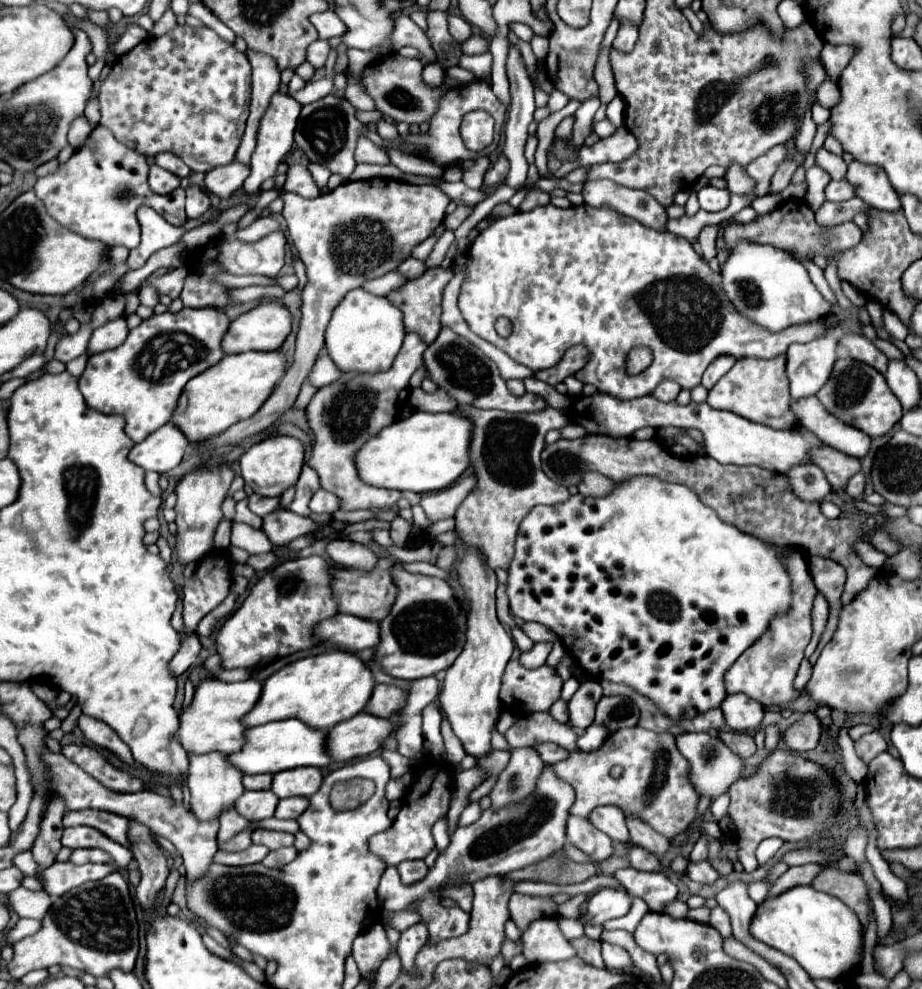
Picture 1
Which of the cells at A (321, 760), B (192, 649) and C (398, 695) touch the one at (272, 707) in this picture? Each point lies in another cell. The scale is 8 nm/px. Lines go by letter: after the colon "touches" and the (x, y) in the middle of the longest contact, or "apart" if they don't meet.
A: touches (289, 718)
B: apart
C: touches (370, 697)

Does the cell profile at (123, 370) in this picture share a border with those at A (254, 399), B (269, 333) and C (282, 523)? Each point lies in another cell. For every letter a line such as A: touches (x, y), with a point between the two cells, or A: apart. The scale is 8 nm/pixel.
A: touches (190, 379)
B: touches (223, 338)
C: apart

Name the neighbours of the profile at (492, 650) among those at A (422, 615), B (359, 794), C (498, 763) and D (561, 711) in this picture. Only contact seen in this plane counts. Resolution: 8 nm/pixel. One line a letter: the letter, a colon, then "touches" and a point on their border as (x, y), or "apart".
A: touches (464, 643)
B: apart
C: touches (486, 756)
D: apart

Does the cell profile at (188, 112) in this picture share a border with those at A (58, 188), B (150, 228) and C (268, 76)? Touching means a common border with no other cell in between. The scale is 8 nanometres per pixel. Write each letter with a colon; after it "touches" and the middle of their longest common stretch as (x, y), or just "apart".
A: touches (119, 140)
B: apart
C: touches (249, 105)

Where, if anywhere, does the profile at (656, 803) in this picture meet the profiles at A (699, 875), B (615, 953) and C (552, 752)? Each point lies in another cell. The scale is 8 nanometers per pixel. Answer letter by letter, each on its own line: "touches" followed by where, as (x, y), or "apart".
A: apart
B: apart
C: touches (561, 760)

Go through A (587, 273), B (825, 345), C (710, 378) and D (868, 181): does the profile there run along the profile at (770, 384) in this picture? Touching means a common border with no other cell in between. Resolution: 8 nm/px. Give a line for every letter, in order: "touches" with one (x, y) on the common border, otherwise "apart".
A: touches (760, 358)
B: touches (788, 378)
C: touches (723, 376)
D: apart

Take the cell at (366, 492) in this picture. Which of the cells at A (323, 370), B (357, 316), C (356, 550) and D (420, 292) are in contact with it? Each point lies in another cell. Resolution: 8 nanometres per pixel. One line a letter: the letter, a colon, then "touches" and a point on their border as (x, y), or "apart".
A: touches (331, 382)
B: touches (382, 371)
C: apart
D: touches (419, 336)

